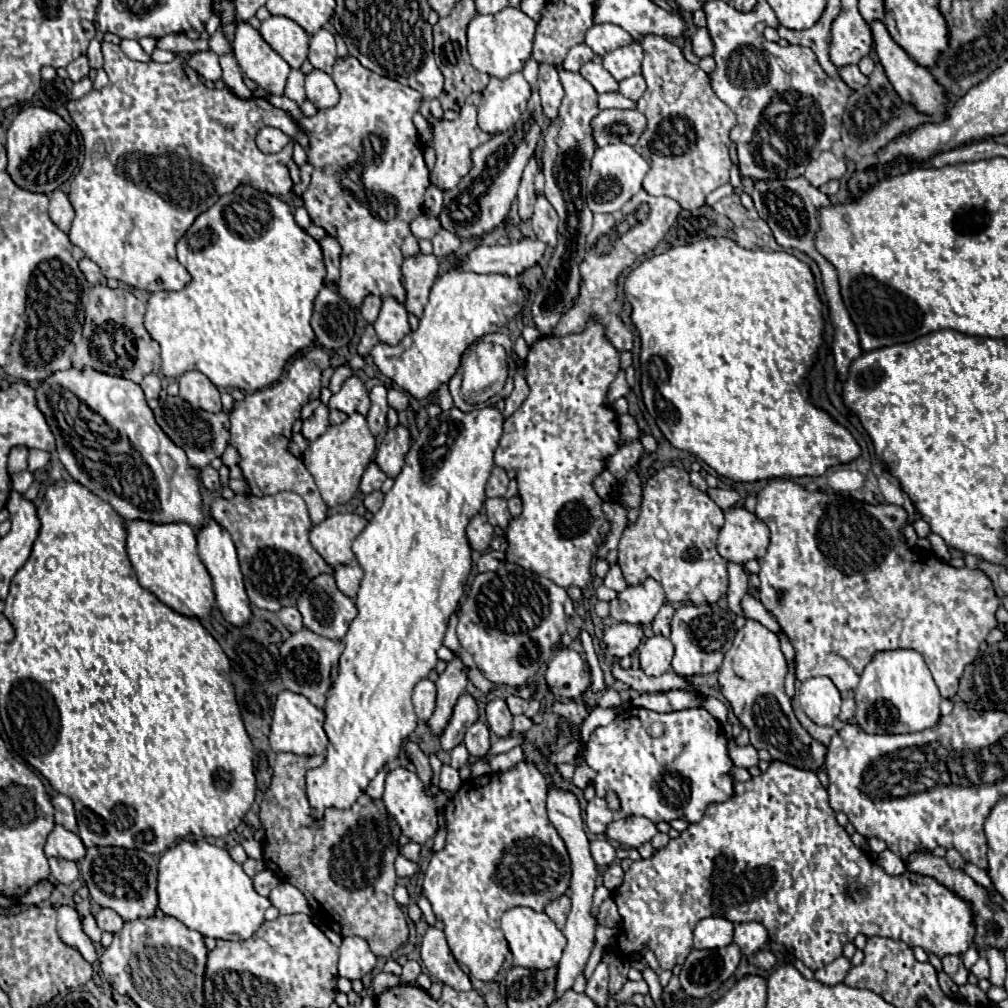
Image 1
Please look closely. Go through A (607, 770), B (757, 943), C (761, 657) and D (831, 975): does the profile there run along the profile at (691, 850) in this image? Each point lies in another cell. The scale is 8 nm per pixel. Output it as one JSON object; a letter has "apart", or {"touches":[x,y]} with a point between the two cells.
{"A":{"touches":[715,802]},"B":{"touches":[759,923]},"C":{"touches":[794,765]},"D":{"touches":[828,963]}}

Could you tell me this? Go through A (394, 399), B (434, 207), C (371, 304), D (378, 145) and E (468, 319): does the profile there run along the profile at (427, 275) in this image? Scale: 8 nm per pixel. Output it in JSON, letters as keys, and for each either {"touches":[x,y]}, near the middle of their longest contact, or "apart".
{"A":"apart","B":"apart","C":"apart","D":{"touches":[404,290]},"E":{"touches":[429,294]}}

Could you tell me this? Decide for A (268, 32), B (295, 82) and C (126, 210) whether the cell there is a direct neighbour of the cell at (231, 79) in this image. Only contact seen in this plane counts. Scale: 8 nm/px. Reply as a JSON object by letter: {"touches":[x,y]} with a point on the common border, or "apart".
{"A":"apart","B":"apart","C":{"touches":[239,97]}}

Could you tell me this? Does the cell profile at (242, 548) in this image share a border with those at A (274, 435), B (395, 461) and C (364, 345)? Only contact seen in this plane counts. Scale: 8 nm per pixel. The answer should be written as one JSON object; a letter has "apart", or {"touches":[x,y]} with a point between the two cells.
{"A":{"touches":[297,495]},"B":"apart","C":"apart"}

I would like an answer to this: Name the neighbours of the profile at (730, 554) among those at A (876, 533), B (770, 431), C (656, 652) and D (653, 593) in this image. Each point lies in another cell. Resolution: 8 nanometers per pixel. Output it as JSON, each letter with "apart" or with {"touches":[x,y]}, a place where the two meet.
{"A":{"touches":[769,531]},"B":"apart","C":"apart","D":"apart"}

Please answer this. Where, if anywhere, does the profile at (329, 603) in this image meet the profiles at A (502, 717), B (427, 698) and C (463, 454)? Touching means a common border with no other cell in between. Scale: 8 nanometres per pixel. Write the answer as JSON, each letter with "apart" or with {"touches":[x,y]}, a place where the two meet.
{"A":"apart","B":"apart","C":{"touches":[351,620]}}

